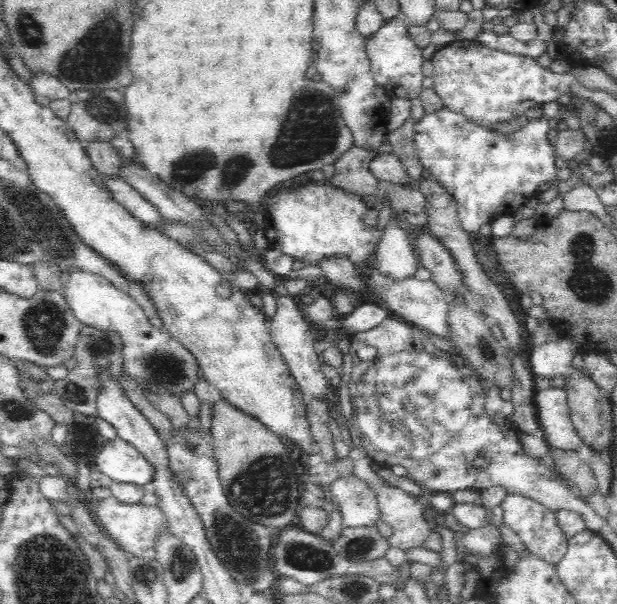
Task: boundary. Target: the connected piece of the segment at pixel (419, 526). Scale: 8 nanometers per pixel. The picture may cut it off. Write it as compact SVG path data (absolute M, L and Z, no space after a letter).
M352 443L348 458L351 459L354 476L362 480L368 488L374 491L376 502L378 502L378 510L380 510L379 518L392 529L392 534L388 537L390 546L397 547L400 550L410 549L410 547L425 547L427 537L434 531L433 525L422 515L425 501L420 497L403 491L401 488L390 486L378 476L372 470L373 461L365 454L362 446L356 446Z

